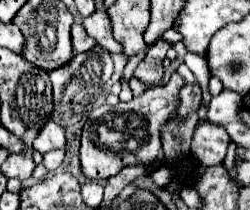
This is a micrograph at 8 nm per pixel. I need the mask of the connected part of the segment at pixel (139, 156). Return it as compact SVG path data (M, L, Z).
M172 74L166 86L148 88L142 96L116 106L100 106L88 116L80 136L80 166L88 180L106 180L116 176L122 166L152 162L160 152L160 124L178 110L178 92L186 84L180 74Z

